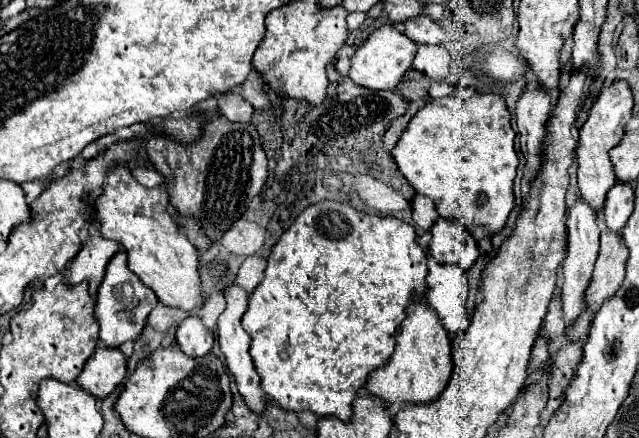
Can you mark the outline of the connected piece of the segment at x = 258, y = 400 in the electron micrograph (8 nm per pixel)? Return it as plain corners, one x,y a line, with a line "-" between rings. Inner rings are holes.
230,284
226,290
224,290
224,296
226,296
226,302
228,302
228,306
226,306
226,310
220,314
220,318
218,318
218,342
220,342
220,350
222,350
222,354
224,354
224,358
226,358
226,366
228,366
228,370
230,370
230,374
234,376
234,380
236,380
236,386
238,386
238,392
240,392
240,396
242,396
242,400
246,402
246,406
252,410
252,412
256,412
258,416
264,412
264,408
266,408
266,404
268,404
268,396
264,394
264,390
260,388
260,376
256,374
256,370
254,370
254,364
252,364
252,358
250,358
250,354
248,354
248,344
250,344
250,336
244,332
244,328
242,328
242,314
246,312
246,306
248,306
248,298
246,298
246,292
240,288
240,286
236,286
236,284

